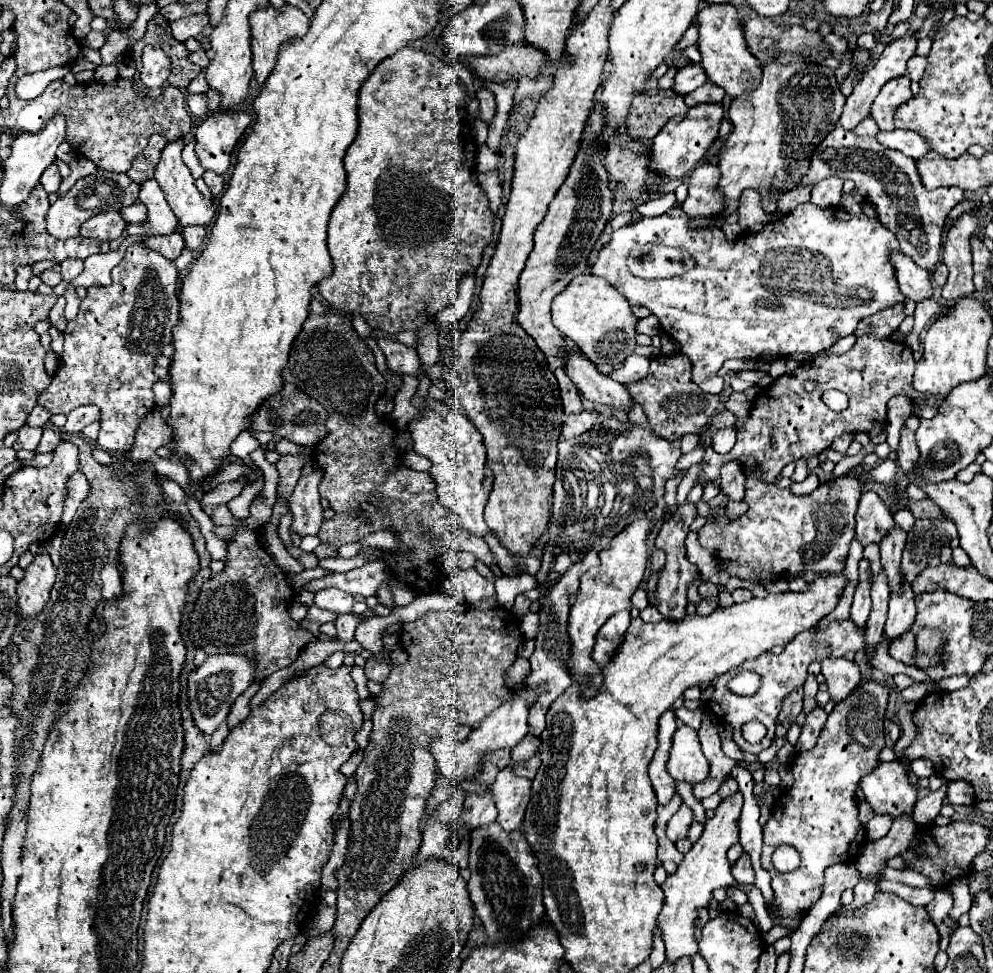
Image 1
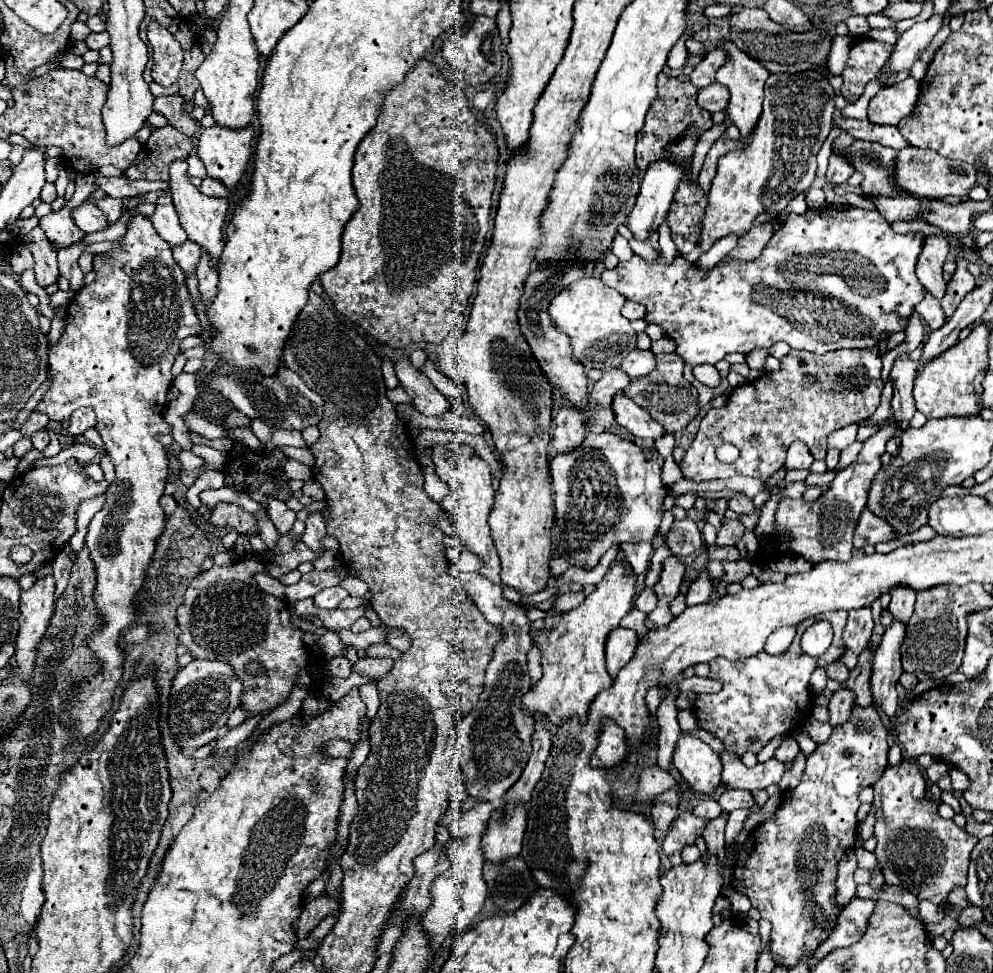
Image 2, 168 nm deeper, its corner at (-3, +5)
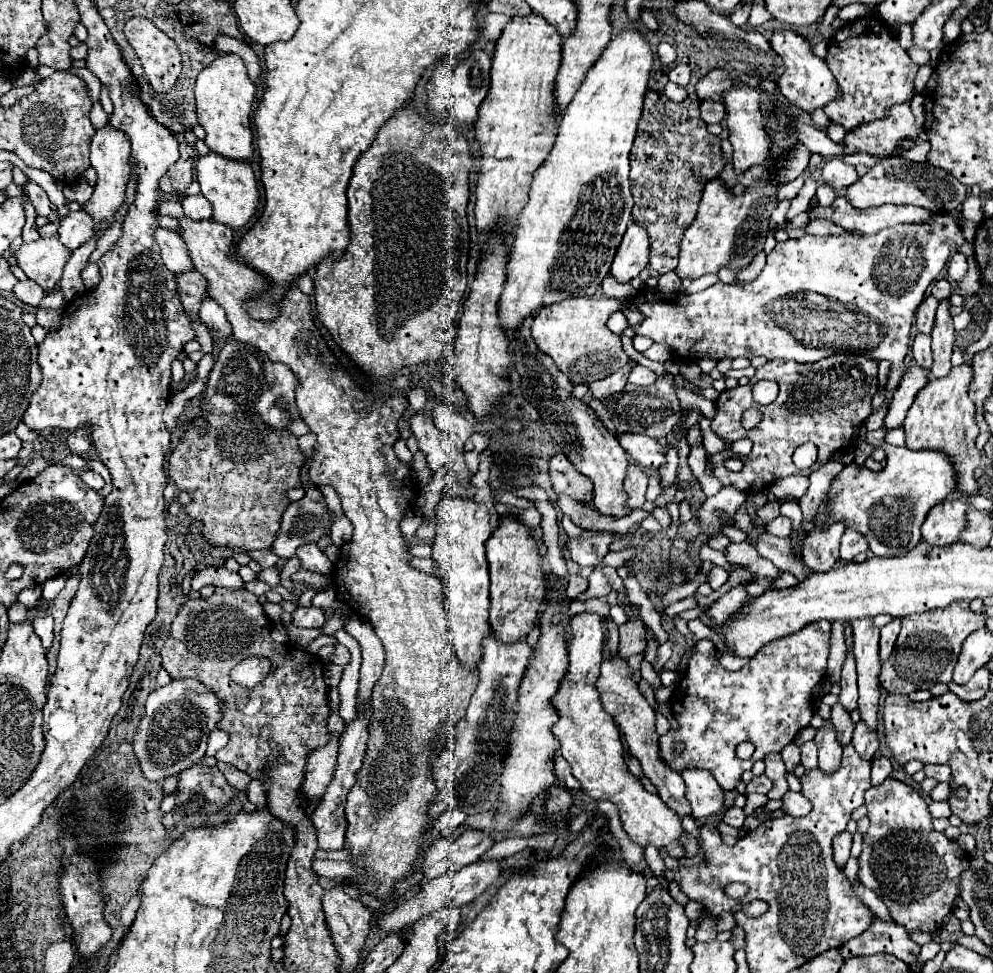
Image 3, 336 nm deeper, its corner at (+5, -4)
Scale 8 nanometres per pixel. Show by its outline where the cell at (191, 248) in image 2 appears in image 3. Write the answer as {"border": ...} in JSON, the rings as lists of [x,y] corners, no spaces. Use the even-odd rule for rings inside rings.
{"border":[[[195,269],[177,275],[177,291],[181,295],[181,303],[183,303],[185,311],[195,319],[199,319],[197,309],[199,309],[201,299],[207,295],[205,287],[207,287],[205,277],[201,273],[197,273]]]}

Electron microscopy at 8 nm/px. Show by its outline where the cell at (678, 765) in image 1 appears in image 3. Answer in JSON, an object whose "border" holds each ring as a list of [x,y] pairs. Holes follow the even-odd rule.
{"border":[[[681,771],[681,777],[695,819],[709,817],[723,807],[723,789],[717,787],[717,781],[709,771]]]}

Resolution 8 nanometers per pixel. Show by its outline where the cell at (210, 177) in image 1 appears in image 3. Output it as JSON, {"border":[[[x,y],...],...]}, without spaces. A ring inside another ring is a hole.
{"border":[[[201,193],[185,197],[183,211],[191,219],[211,219],[211,203]]]}

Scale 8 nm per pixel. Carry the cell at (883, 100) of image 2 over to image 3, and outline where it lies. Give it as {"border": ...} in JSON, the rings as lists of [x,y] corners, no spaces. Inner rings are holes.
{"border":[[[899,103],[889,109],[885,119],[873,123],[863,123],[847,133],[845,153],[867,151],[873,155],[891,155],[897,149],[897,141],[903,137],[917,137],[919,129],[915,127],[915,117],[909,103]]]}

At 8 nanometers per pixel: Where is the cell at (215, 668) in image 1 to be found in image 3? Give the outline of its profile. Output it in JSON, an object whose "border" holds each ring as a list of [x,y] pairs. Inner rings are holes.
{"border":[[[175,679],[169,685],[155,689],[147,697],[145,717],[141,719],[133,743],[143,775],[149,781],[161,781],[195,765],[197,759],[205,755],[209,733],[219,721],[221,703],[217,703],[217,695],[213,695],[213,691],[209,691],[199,679]]]}

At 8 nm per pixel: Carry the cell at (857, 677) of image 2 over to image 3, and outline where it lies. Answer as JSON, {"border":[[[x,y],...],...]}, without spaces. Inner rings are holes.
{"border":[[[837,701],[831,707],[831,723],[837,729],[837,737],[841,745],[849,745],[851,743],[851,735],[855,729],[855,723],[851,721],[851,713],[845,711],[845,707],[841,707],[841,701]]]}

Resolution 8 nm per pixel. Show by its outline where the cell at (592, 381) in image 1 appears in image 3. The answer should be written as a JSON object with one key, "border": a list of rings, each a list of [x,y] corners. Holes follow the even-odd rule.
{"border":[[[619,435],[619,443],[641,467],[659,467],[665,463],[665,449],[647,435]]]}

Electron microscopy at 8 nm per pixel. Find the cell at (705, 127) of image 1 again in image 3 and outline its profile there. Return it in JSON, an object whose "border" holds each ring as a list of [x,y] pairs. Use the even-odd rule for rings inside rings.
{"border":[[[631,219],[621,247],[617,249],[617,255],[613,259],[611,265],[611,275],[621,281],[627,283],[633,277],[637,277],[649,261],[649,233],[645,231],[645,227],[641,227],[641,223],[637,223],[635,219]]]}

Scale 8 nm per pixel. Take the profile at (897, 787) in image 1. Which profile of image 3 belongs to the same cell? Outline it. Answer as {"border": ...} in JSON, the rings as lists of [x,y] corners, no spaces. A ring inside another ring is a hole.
{"border":[[[887,777],[881,785],[873,785],[865,791],[865,805],[869,809],[867,815],[871,819],[871,825],[869,831],[863,835],[863,853],[859,857],[859,881],[877,893],[877,897],[887,905],[891,917],[907,931],[937,931],[943,925],[945,915],[951,913],[951,905],[959,893],[959,875],[967,869],[969,855],[955,841],[947,839],[943,833],[933,829],[925,799],[917,793],[917,789],[909,787],[903,781]]]}

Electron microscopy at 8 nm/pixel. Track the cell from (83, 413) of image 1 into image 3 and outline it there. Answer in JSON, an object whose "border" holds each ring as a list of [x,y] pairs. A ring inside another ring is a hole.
{"border":[[[75,429],[69,437],[67,437],[67,447],[73,451],[73,453],[77,453],[77,455],[83,455],[83,453],[87,453],[89,451],[89,447],[91,447],[91,439],[89,439],[89,433],[87,433],[87,429]]]}

